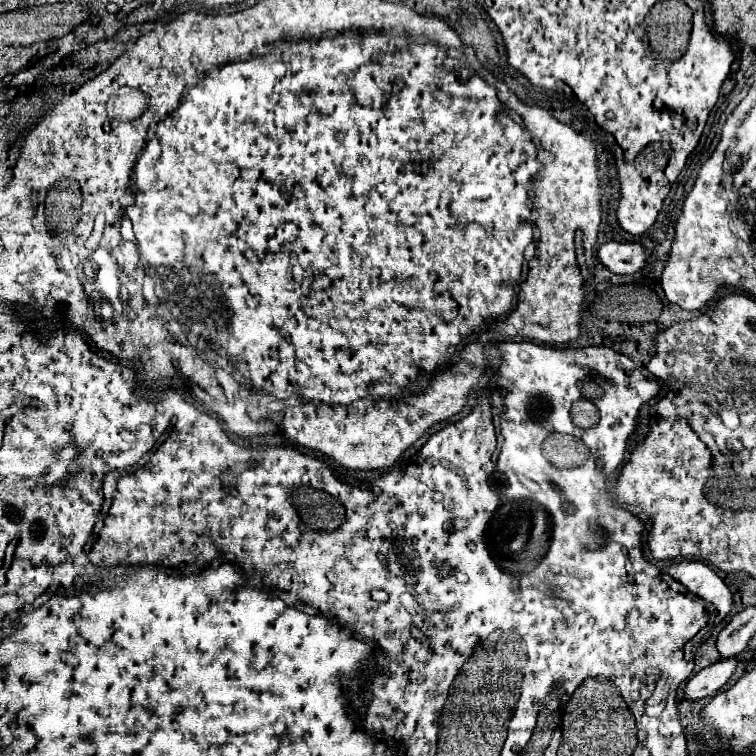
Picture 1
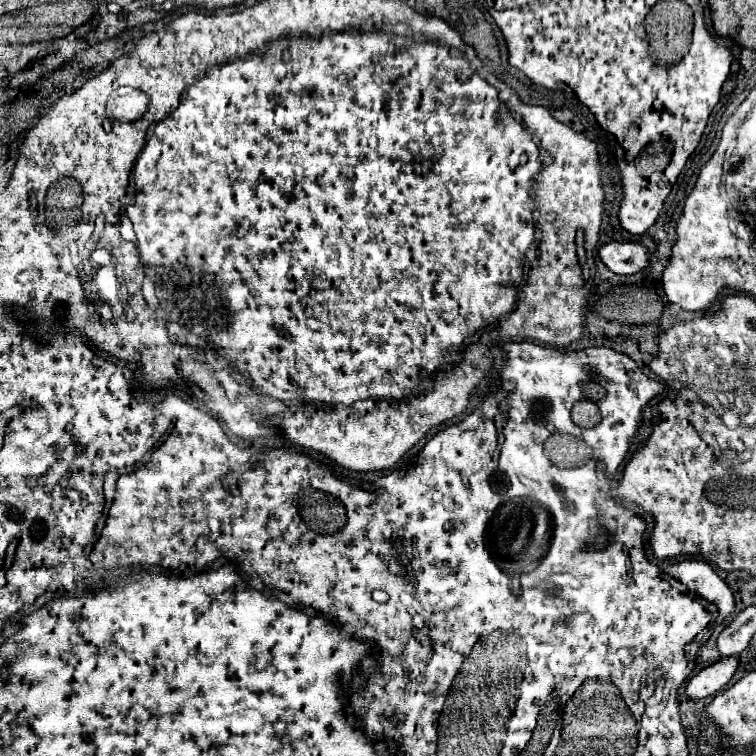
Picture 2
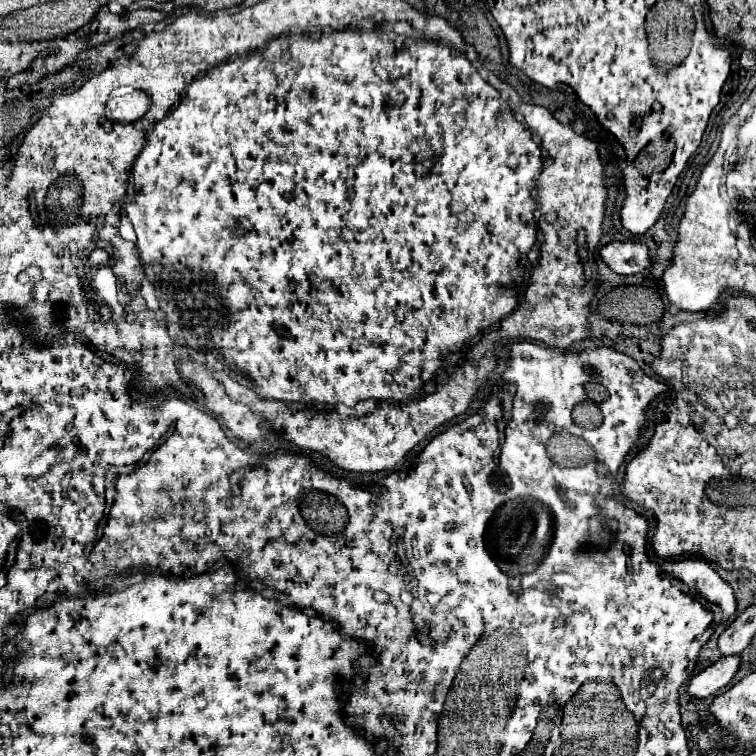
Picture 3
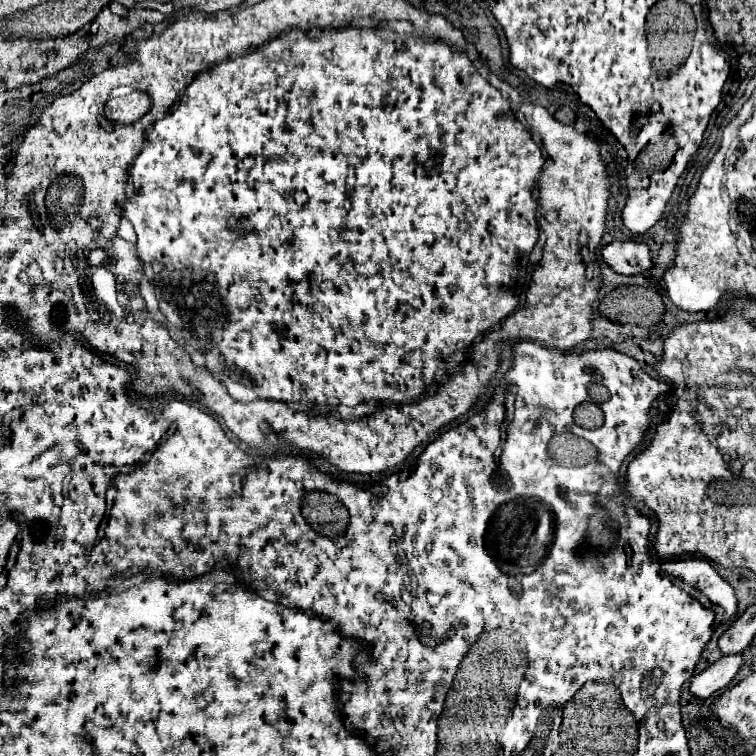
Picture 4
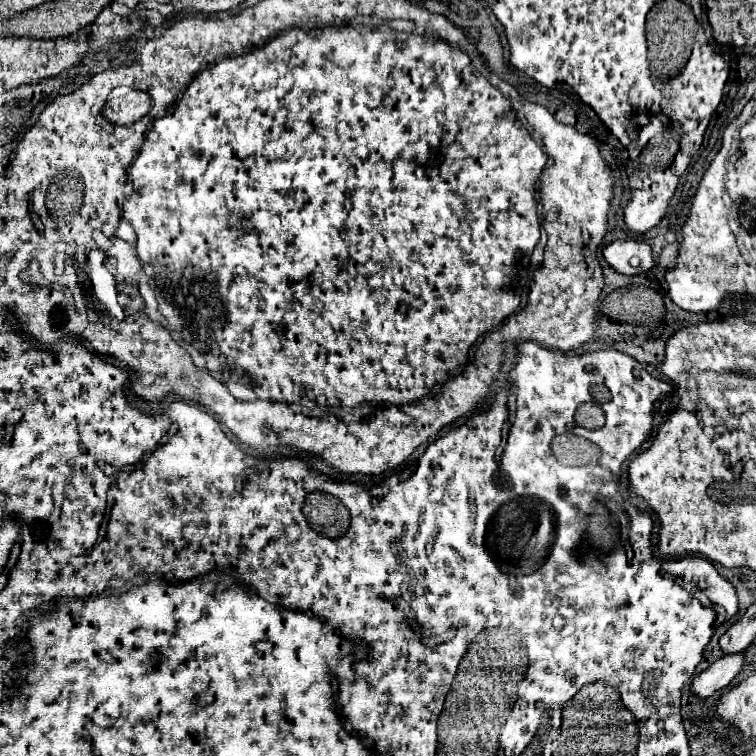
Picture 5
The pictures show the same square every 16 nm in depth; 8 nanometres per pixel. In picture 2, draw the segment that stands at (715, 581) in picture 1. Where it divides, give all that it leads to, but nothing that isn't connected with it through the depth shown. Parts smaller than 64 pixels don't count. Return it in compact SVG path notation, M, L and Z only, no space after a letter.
M682 560L682 562L666 562L670 575L682 584L688 584L692 592L702 596L706 602L714 604L723 614L723 620L734 612L734 594L732 588L714 572L714 568L704 560Z

